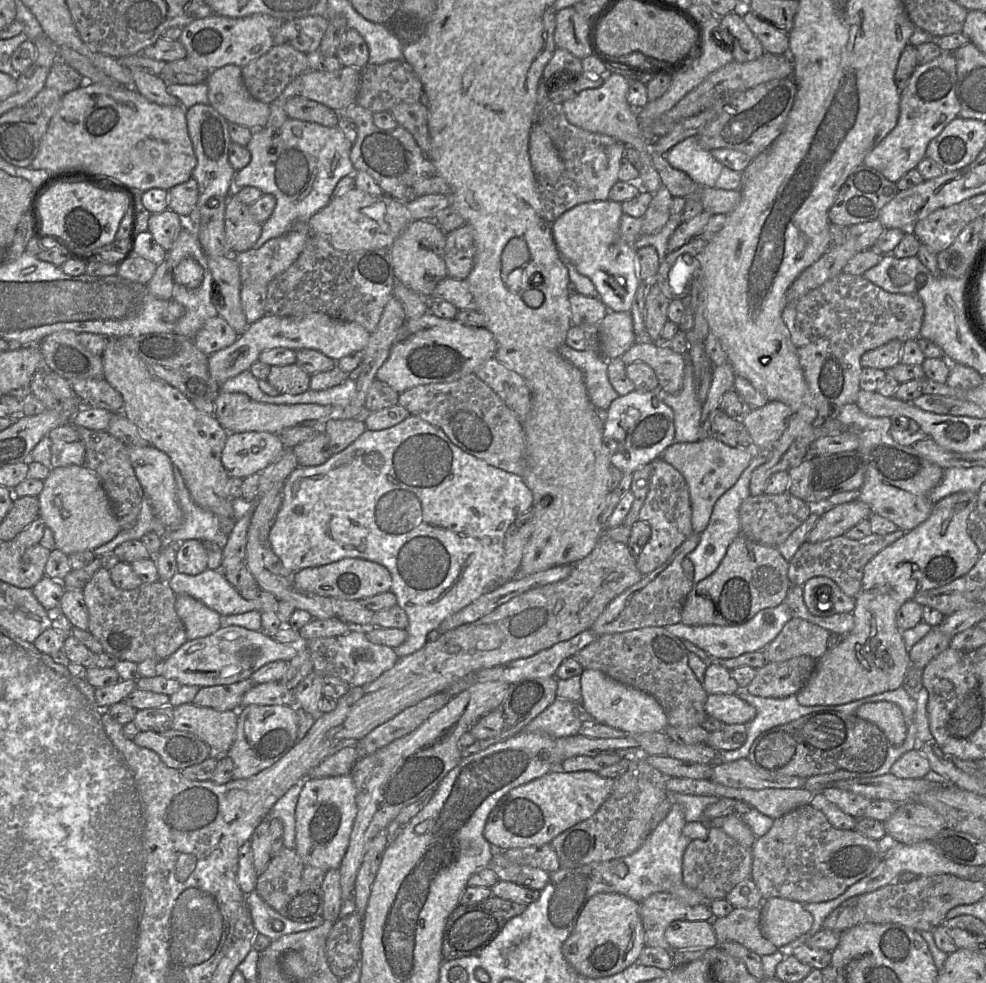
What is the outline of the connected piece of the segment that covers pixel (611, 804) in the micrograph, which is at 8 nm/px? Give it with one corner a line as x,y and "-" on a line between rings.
644,756
627,758
630,758
628,770
613,779
613,789
597,812
550,842
558,856
560,868
573,869
626,857
638,850
651,833
655,810
668,797
666,779
676,777
666,777
648,764

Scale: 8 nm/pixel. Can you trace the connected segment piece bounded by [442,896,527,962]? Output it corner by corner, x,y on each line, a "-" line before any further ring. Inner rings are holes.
491,896
476,904
458,905
449,916
443,935
443,962
481,952
512,918
522,914
526,905

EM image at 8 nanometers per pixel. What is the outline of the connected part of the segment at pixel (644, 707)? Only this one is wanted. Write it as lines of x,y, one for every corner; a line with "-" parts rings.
584,669
580,675
581,705
594,721
626,732
628,735
662,732
668,726
667,716
659,702
651,695
622,684
603,672

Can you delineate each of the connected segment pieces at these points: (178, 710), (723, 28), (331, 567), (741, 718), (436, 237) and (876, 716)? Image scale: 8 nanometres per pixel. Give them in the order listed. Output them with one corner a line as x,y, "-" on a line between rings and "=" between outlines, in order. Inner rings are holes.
193,703
174,708
172,729
194,734
215,753
226,754
237,728
238,710
216,711
=
736,12
722,16
718,28
716,38
731,45
734,61
739,63
753,61
765,53
761,42
=
345,558
327,565
307,568
294,573
296,587
308,593
341,600
362,600
390,591
392,578
389,570
372,561
=
709,694
705,712
724,724
747,724
754,719
756,709
735,694
=
434,220
410,221
390,248
396,282
418,294
430,297
435,287
448,277
444,259
446,234
=
880,701
860,706
856,716
875,724
892,746
900,746
906,737
906,722
900,707
892,702

